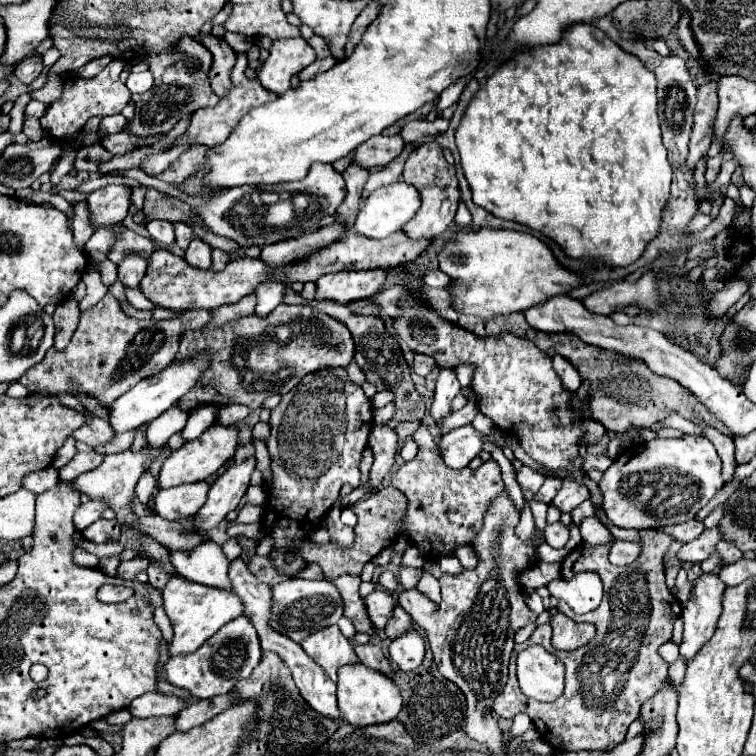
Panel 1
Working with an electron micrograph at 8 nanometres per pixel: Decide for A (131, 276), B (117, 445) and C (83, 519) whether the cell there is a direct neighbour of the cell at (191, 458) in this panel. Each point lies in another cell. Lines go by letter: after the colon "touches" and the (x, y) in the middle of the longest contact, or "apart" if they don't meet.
A: apart
B: apart
C: apart

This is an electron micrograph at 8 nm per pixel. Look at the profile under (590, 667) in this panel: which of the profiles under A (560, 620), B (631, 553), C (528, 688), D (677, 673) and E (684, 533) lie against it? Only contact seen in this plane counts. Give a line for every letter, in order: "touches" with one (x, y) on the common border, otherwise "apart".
A: touches (577, 623)
B: touches (621, 565)
C: touches (555, 658)
D: touches (667, 670)
E: touches (667, 533)

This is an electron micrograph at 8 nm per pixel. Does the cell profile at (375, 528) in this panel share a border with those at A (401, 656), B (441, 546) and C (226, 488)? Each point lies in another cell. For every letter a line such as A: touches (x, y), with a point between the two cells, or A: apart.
A: apart
B: touches (407, 503)
C: apart

